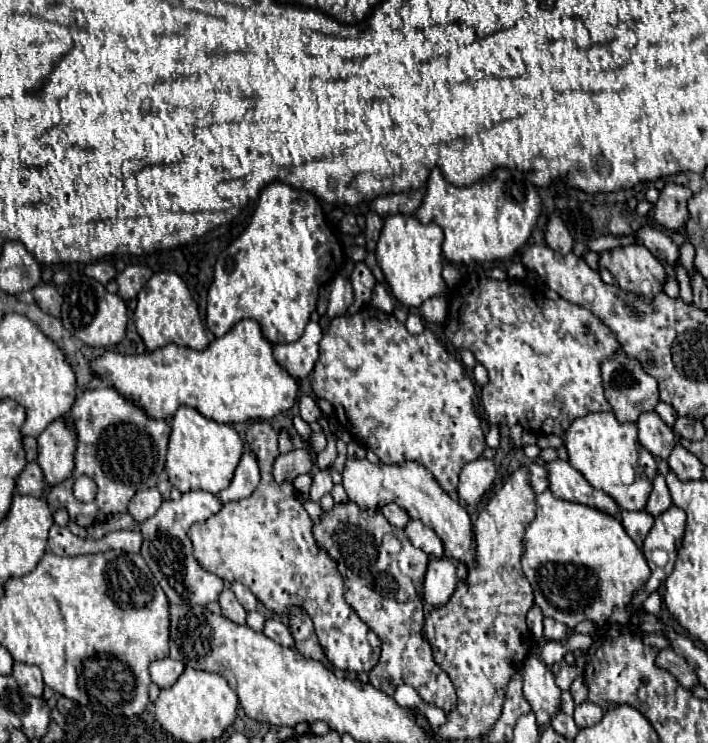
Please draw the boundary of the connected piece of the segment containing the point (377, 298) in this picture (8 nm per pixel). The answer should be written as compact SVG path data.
M377 283L375 289L373 289L371 307L377 307L377 309L381 309L381 311L385 311L385 313L391 313L391 311L393 311L393 299L391 299L389 291L387 291L381 283Z

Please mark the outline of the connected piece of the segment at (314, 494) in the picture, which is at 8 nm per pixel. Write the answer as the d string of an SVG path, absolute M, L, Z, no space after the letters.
M317 469L313 475L313 485L311 485L311 501L319 501L325 493L331 493L333 481L329 475L329 469Z

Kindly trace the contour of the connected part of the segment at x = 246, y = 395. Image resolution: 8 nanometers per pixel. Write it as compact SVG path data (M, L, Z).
M253 319L239 321L229 333L215 339L205 351L193 351L175 343L141 355L105 351L101 357L97 357L97 361L93 361L93 373L97 373L99 379L111 383L119 395L131 399L147 413L147 417L153 419L169 419L179 405L187 405L217 423L245 423L253 419L273 419L277 413L291 409L297 399L297 379L287 375L287 371L277 365L273 357L273 345L263 337L259 323Z

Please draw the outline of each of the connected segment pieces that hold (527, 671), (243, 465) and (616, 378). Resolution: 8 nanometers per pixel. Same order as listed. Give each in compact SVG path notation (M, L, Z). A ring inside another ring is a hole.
M529 655L523 665L523 695L539 725L549 723L553 715L559 713L561 691L555 685L555 675L535 655Z
M243 453L241 461L239 461L239 465L235 469L231 485L227 489L219 491L217 499L223 501L223 503L245 499L245 497L249 497L255 491L257 485L259 485L259 465L257 465L257 459L251 453Z
M623 351L617 353L611 359L605 359L603 365L603 389L605 389L605 397L609 401L609 405L613 407L613 413L617 417L617 421L621 423L635 423L639 413L643 411L653 411L655 405L659 403L659 389L657 389L657 381L647 375L641 365L635 359L629 359Z

